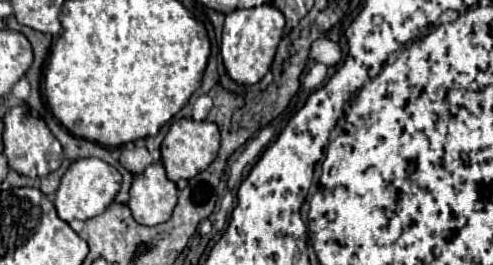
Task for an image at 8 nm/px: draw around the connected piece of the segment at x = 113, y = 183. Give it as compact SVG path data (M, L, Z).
M84 158L84 160L72 162L72 166L62 176L60 188L56 192L54 206L58 216L64 222L72 222L72 220L88 220L102 214L118 194L120 180L122 180L120 172L114 166L102 162L100 158Z

